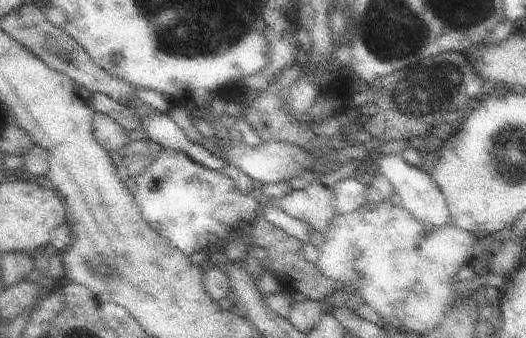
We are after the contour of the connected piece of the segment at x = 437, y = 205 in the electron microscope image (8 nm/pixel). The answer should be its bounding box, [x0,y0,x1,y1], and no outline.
[367,155,451,227]

